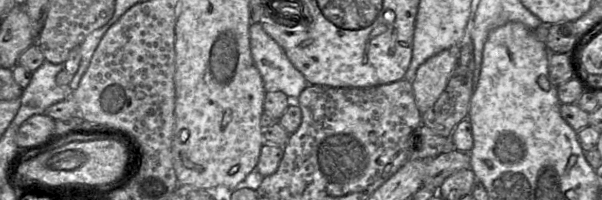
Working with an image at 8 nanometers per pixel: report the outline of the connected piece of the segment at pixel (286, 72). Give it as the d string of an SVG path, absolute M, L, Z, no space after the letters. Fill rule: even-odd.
M251 23L249 34L252 58L262 77L265 91L281 91L290 98L299 97L308 82L293 66L281 46L259 23Z

